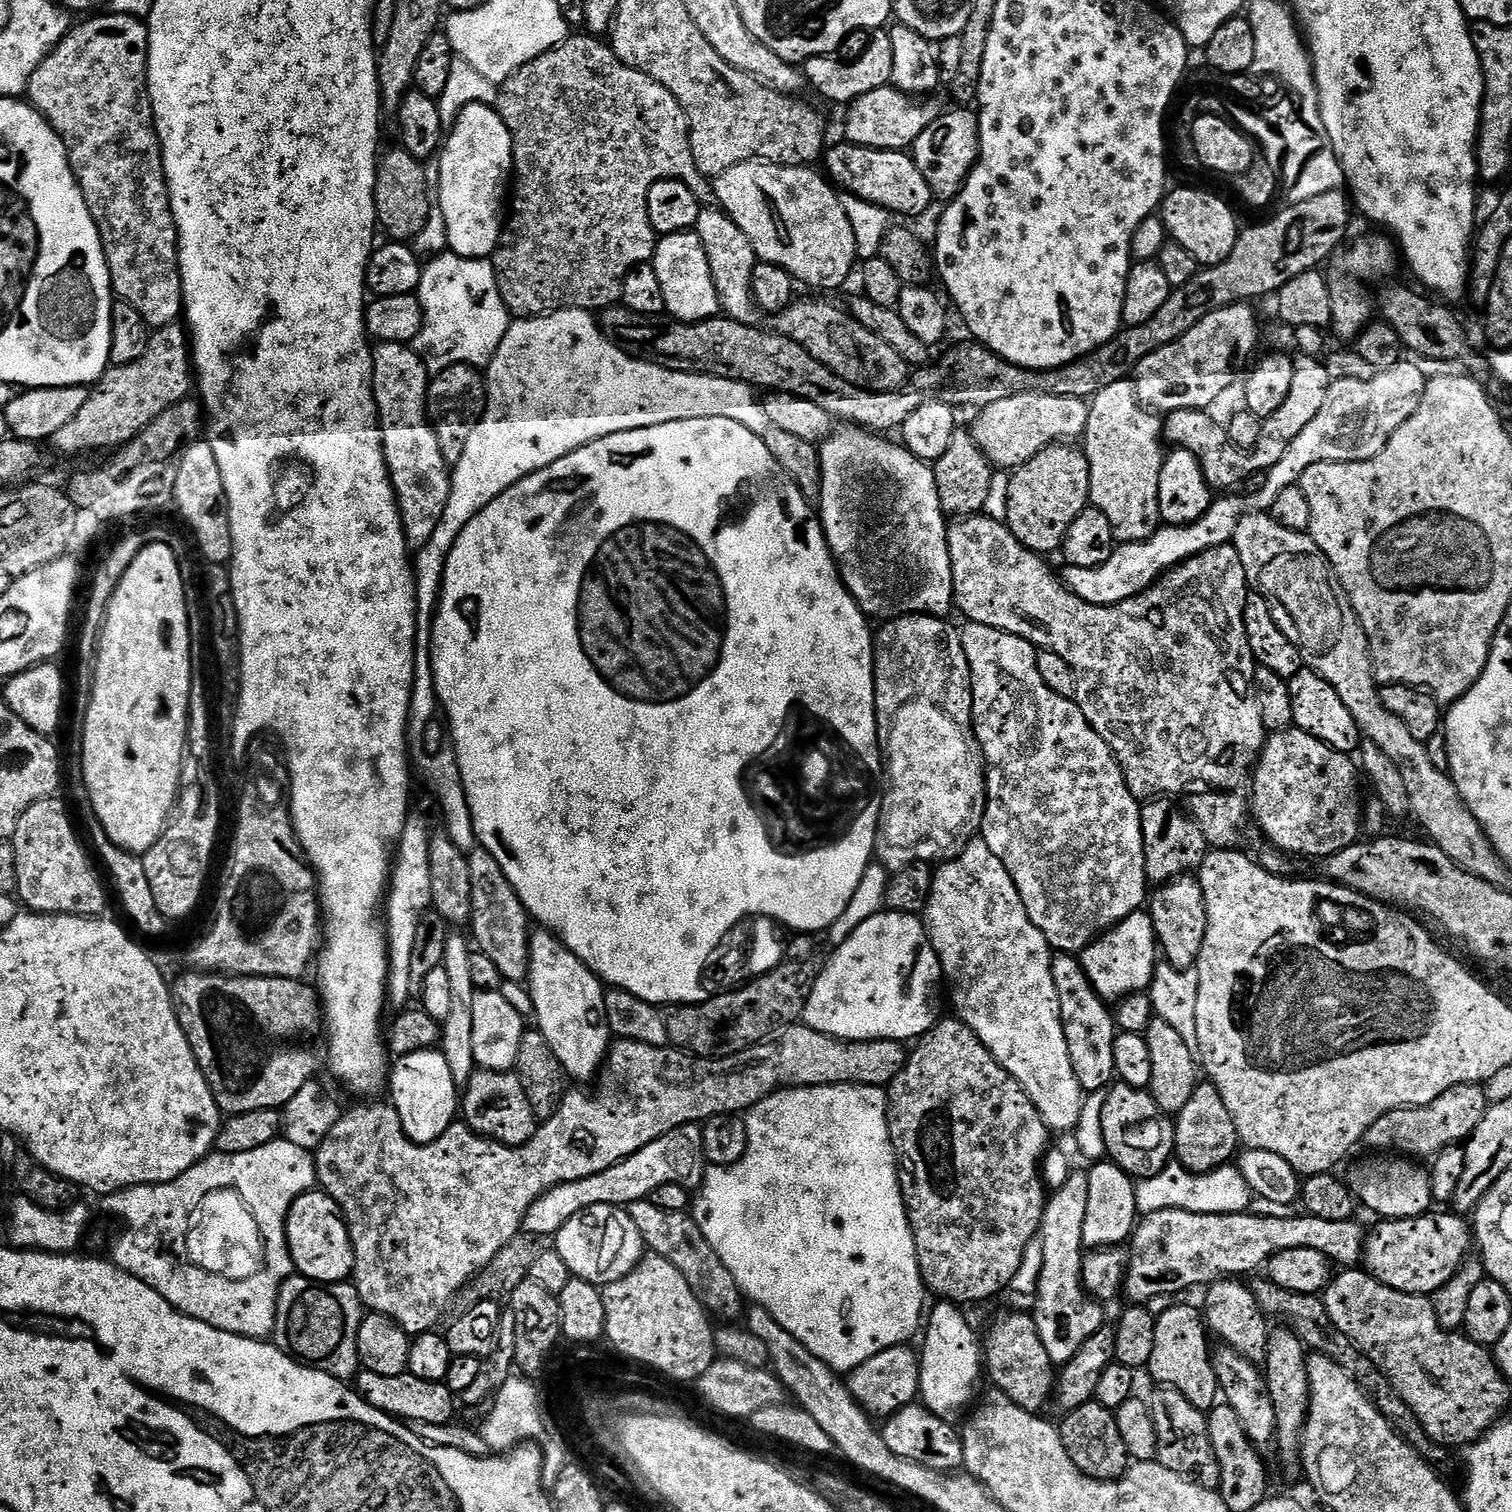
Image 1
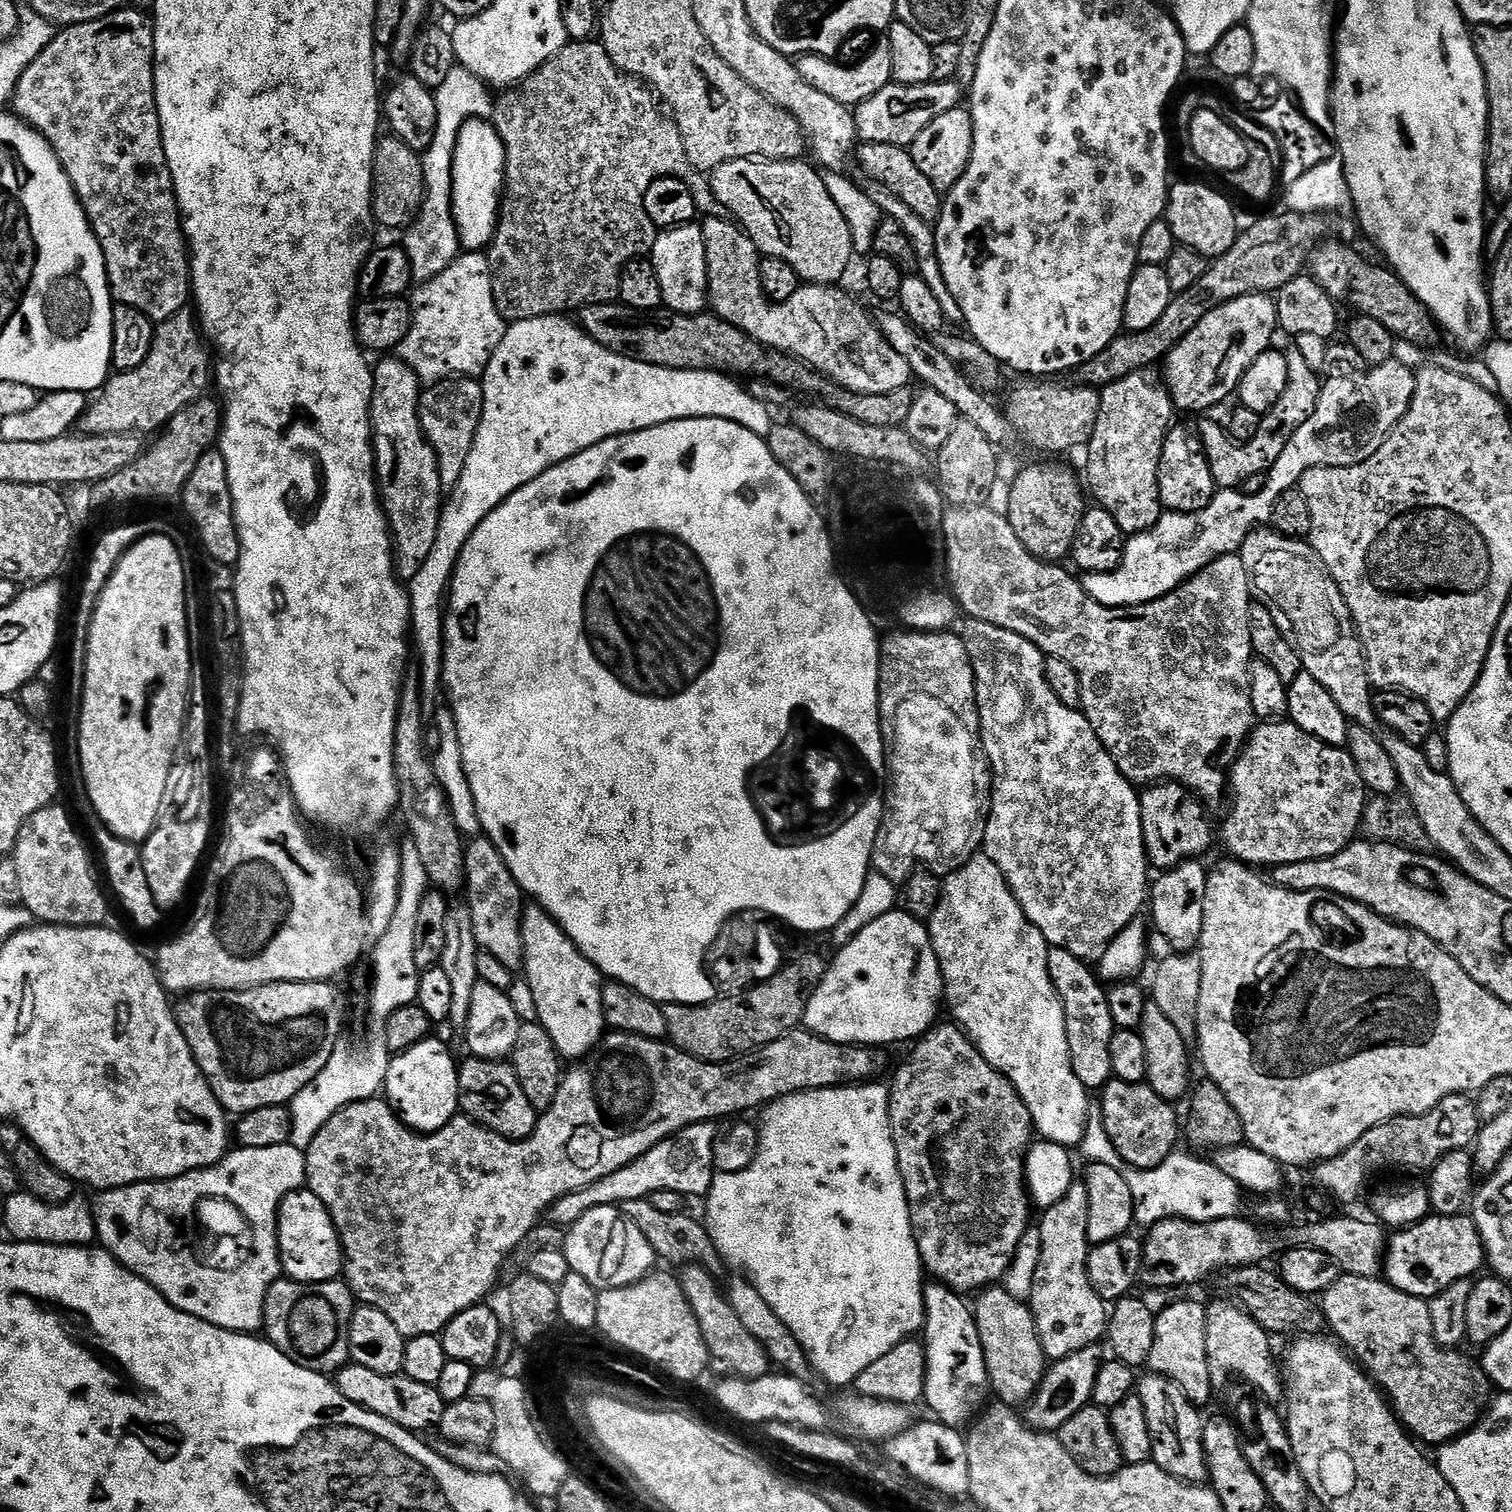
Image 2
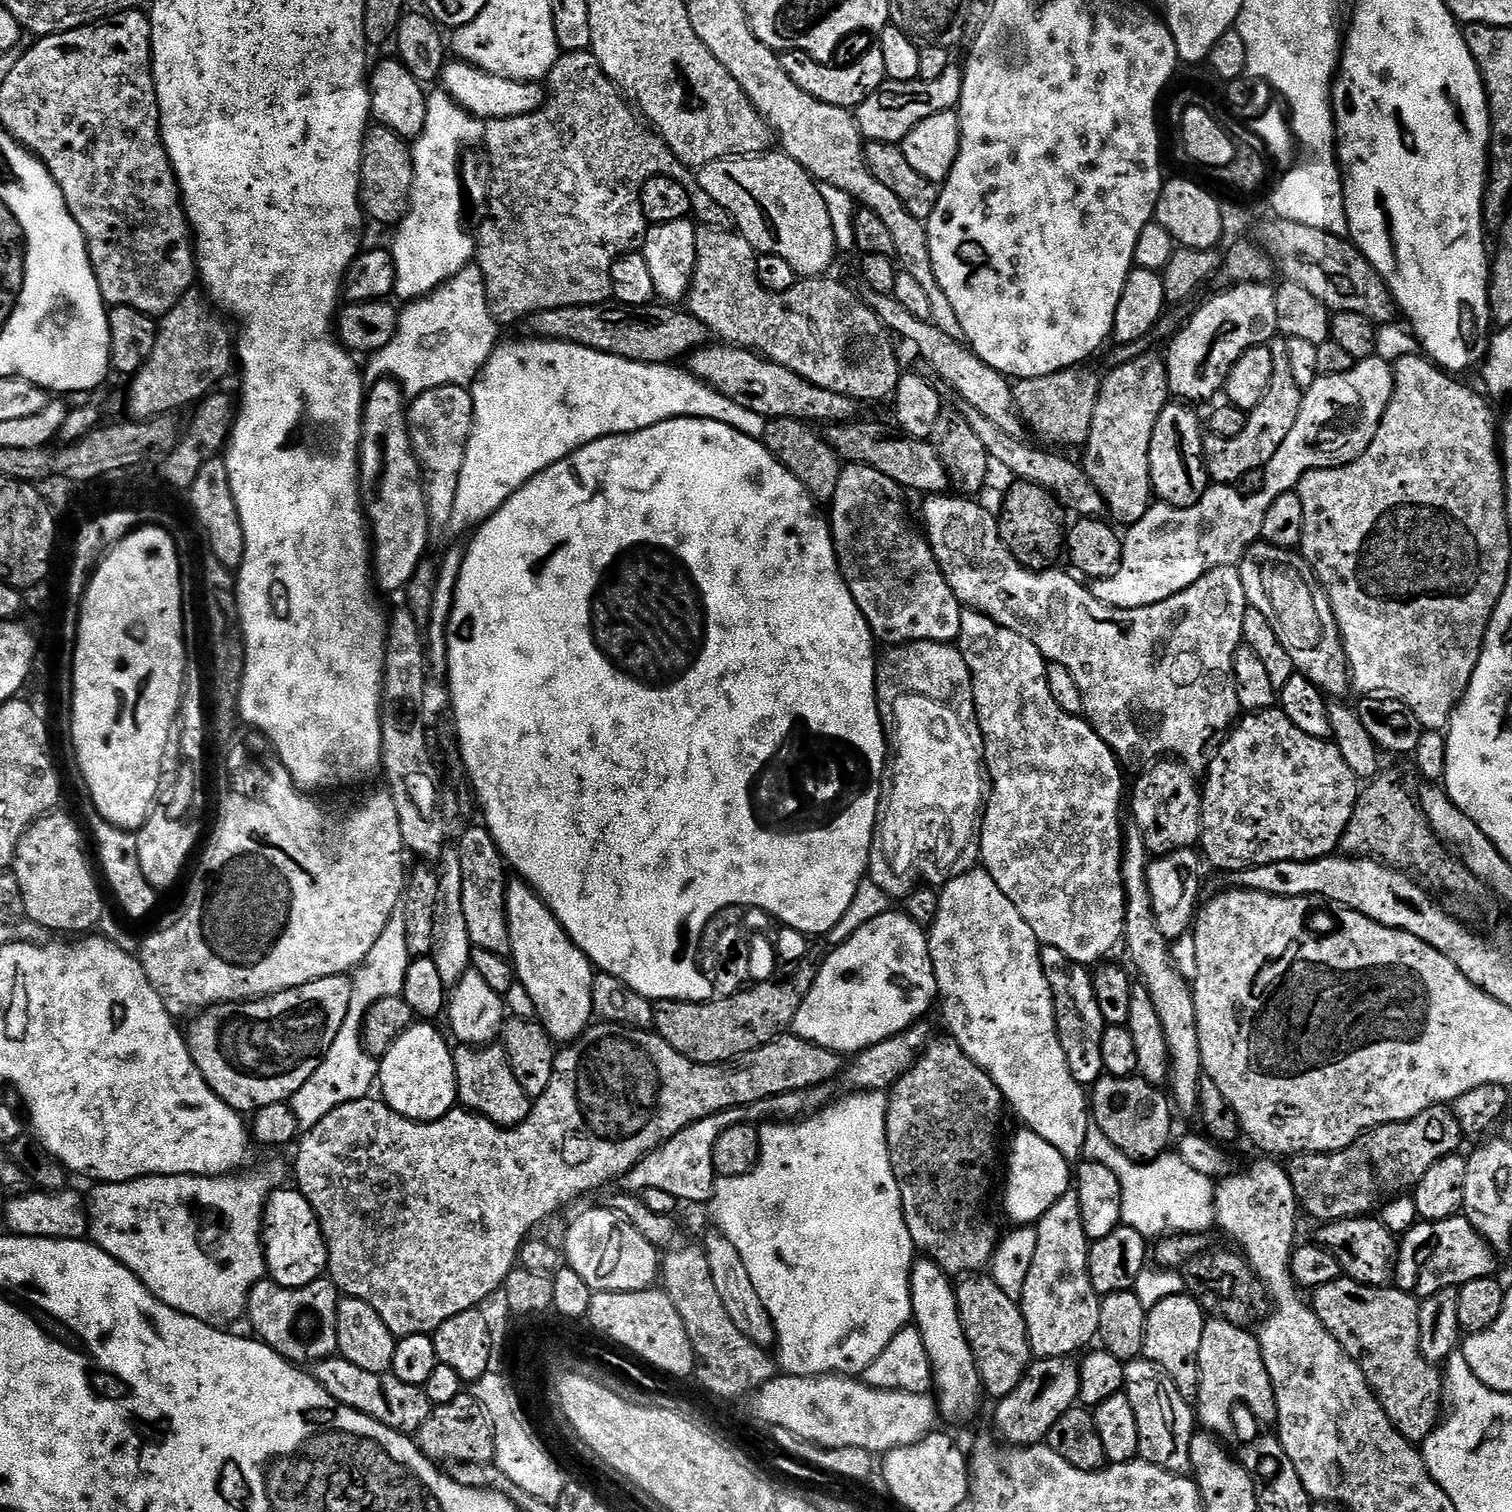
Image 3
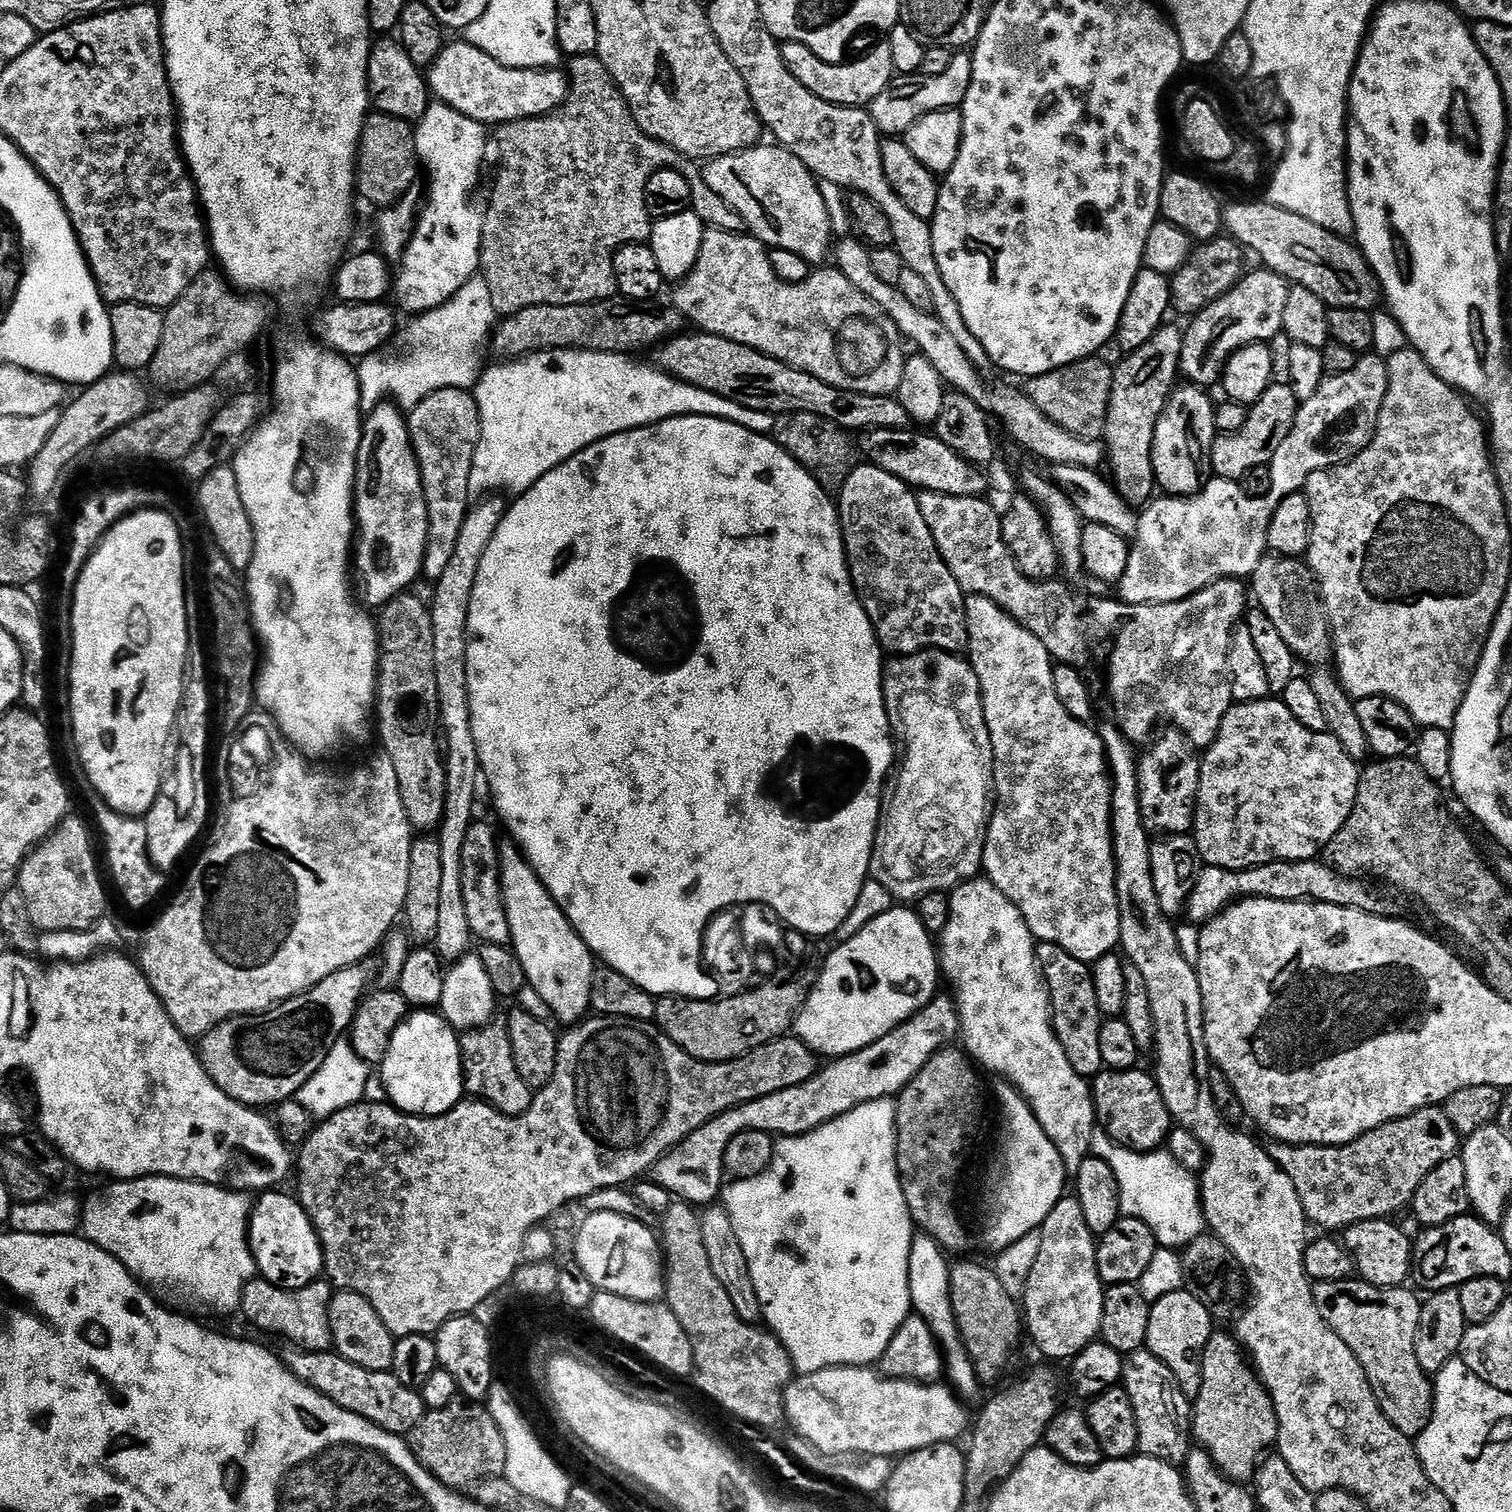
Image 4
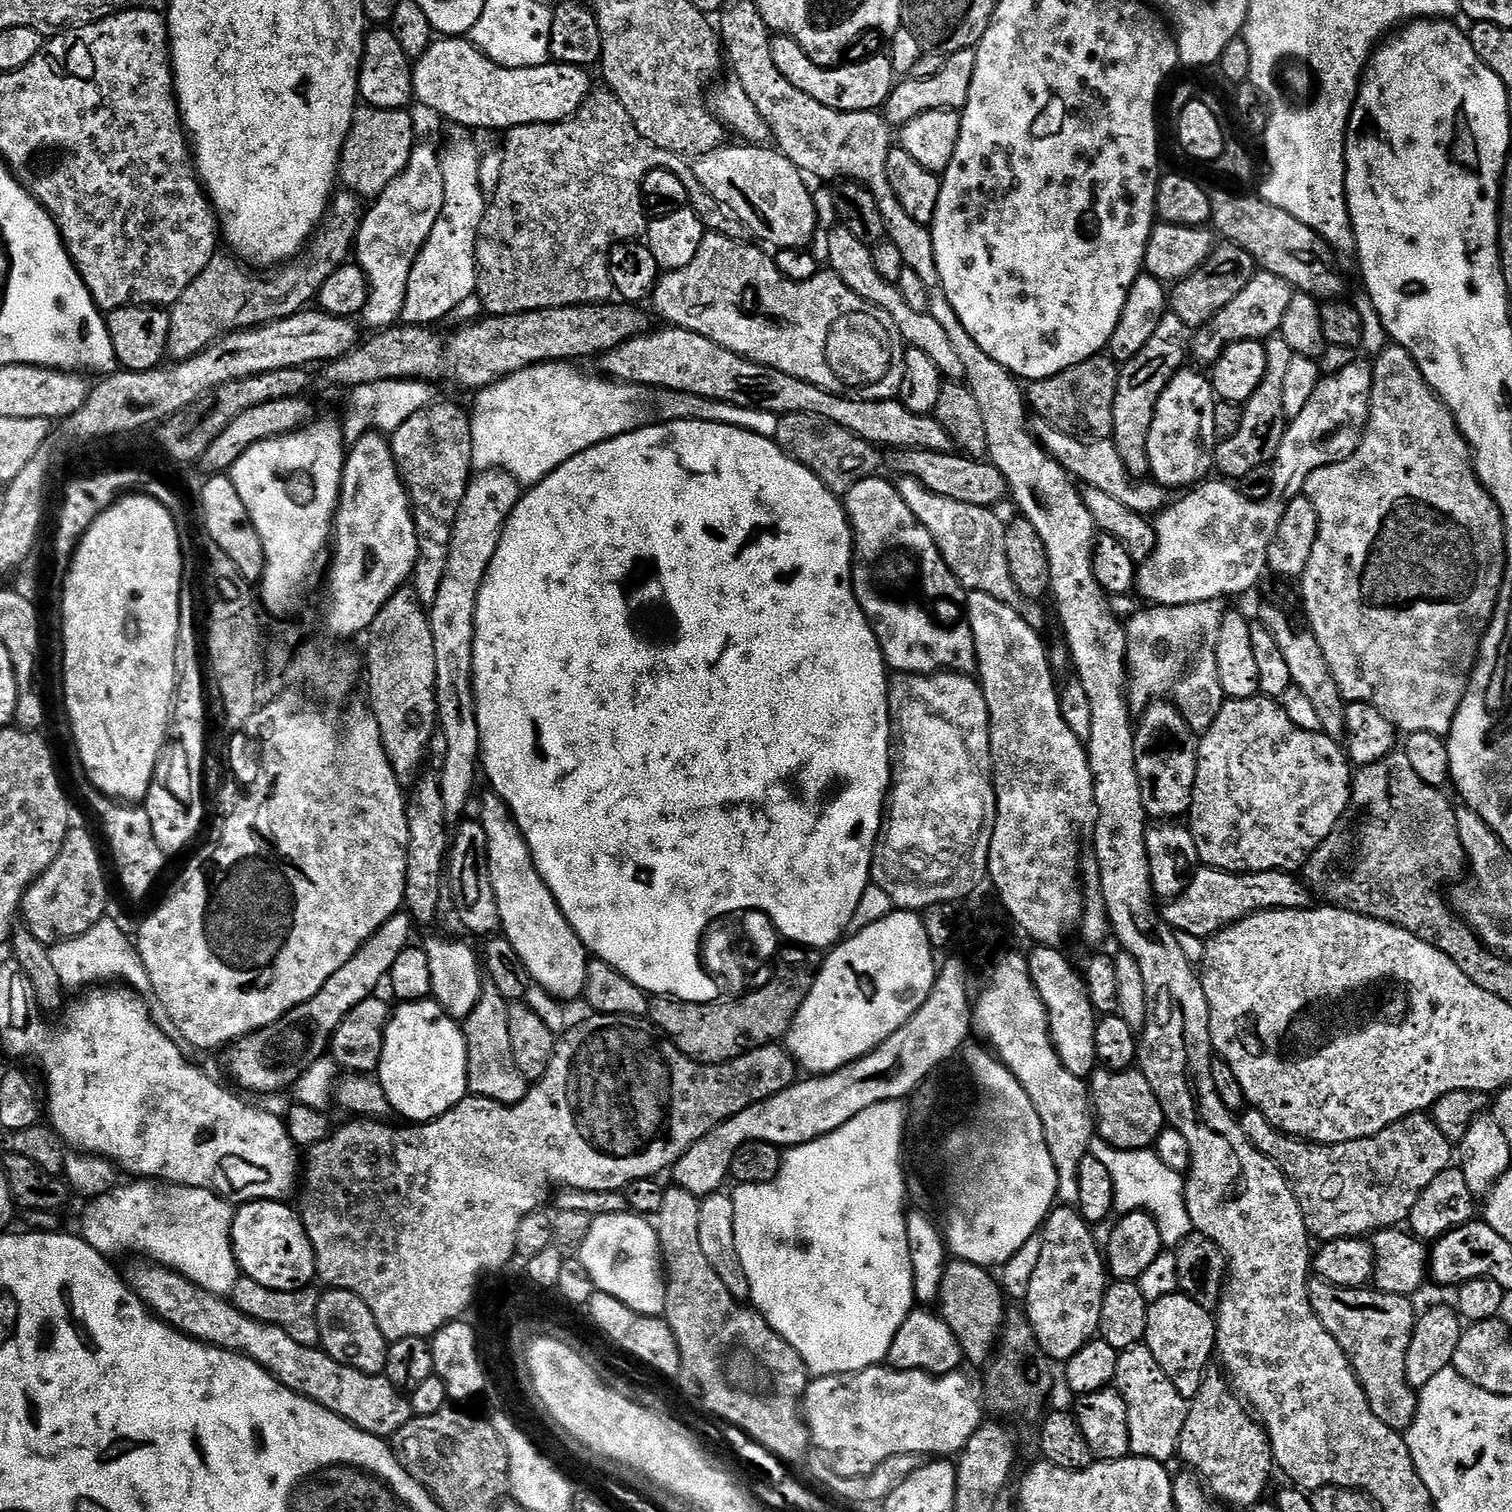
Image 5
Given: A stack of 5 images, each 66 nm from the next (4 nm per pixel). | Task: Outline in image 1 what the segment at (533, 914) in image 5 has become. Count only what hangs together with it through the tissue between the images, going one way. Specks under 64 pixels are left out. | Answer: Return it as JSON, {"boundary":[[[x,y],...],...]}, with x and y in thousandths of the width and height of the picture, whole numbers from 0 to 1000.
{"boundary":[[[354,615],[349,622],[348,651],[352,653],[354,679],[361,687],[364,694],[366,694],[371,707],[381,714],[391,715],[400,703],[403,692],[399,665],[401,653],[397,646],[394,646],[365,616]]]}

